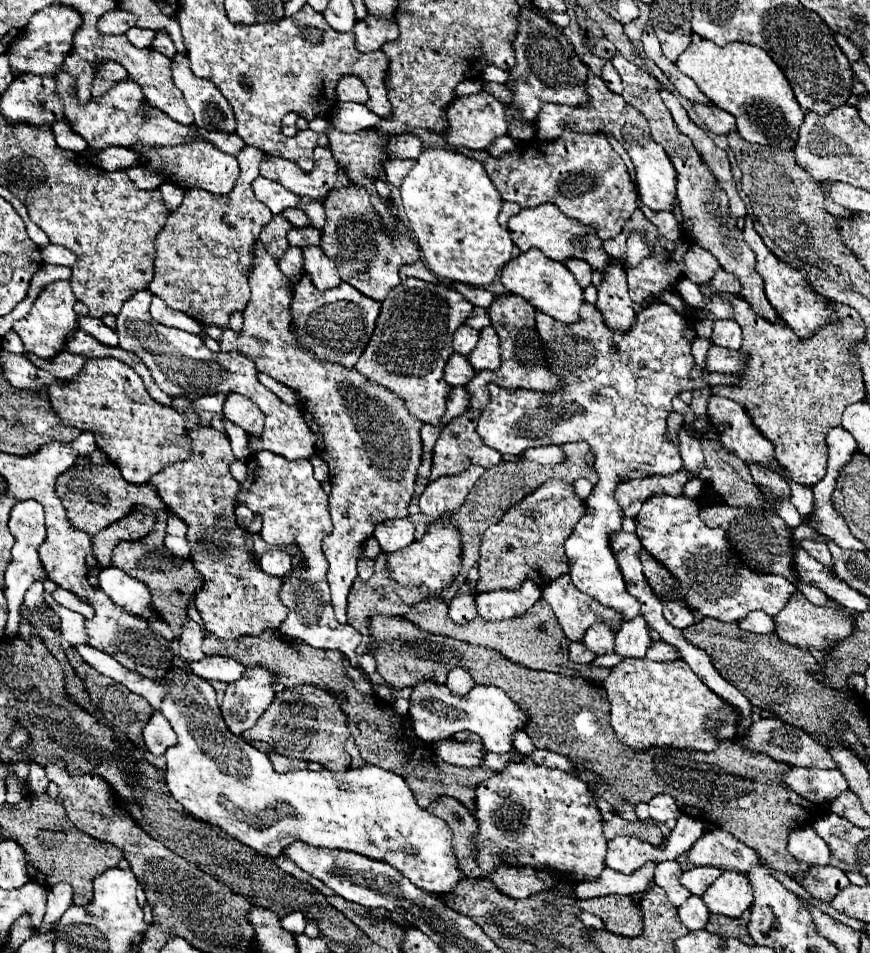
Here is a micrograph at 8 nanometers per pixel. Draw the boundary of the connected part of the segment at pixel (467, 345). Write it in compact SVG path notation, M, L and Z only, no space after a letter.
M462 324L454 334L454 342L452 342L454 344L454 352L458 352L462 356L468 356L476 346L478 336L480 336L480 332L476 332L474 328Z

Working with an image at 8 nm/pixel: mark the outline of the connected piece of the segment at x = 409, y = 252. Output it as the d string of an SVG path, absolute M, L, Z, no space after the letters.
M346 186L342 190L332 190L324 202L326 208L326 226L322 234L320 248L332 258L338 266L340 278L354 288L358 288L364 296L382 302L392 288L400 284L398 270L402 264L410 264L420 260L418 246L412 242L406 226L402 222L394 228L394 240L388 238L386 228L378 220L380 216L374 212L370 204L370 196L362 186Z

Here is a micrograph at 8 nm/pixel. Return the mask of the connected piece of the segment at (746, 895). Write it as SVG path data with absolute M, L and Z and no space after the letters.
M724 872L710 888L704 892L702 900L714 914L724 914L728 918L740 918L752 904L752 888L744 874Z

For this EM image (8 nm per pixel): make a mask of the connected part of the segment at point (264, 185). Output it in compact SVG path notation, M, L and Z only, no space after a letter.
M258 176L252 182L252 190L256 198L270 208L272 214L280 214L284 208L290 208L290 206L300 206L300 196L288 192L282 184L272 182L264 176Z

